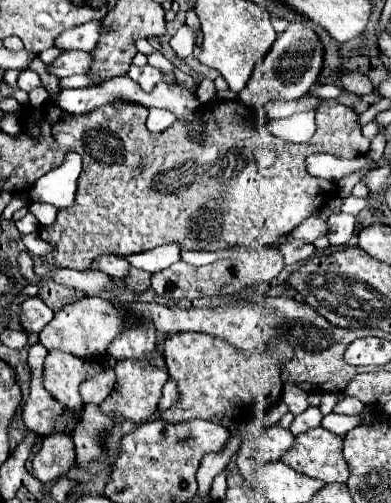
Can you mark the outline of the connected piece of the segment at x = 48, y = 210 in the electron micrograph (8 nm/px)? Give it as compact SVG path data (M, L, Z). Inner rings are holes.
M32 202L28 210L38 218L42 226L50 226L56 220L56 212L58 212L52 204L40 204L40 202Z

